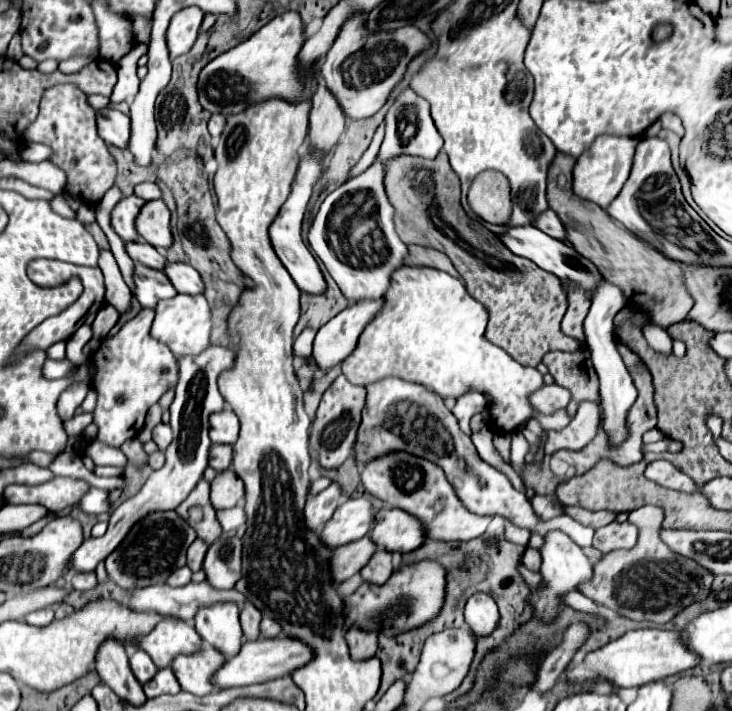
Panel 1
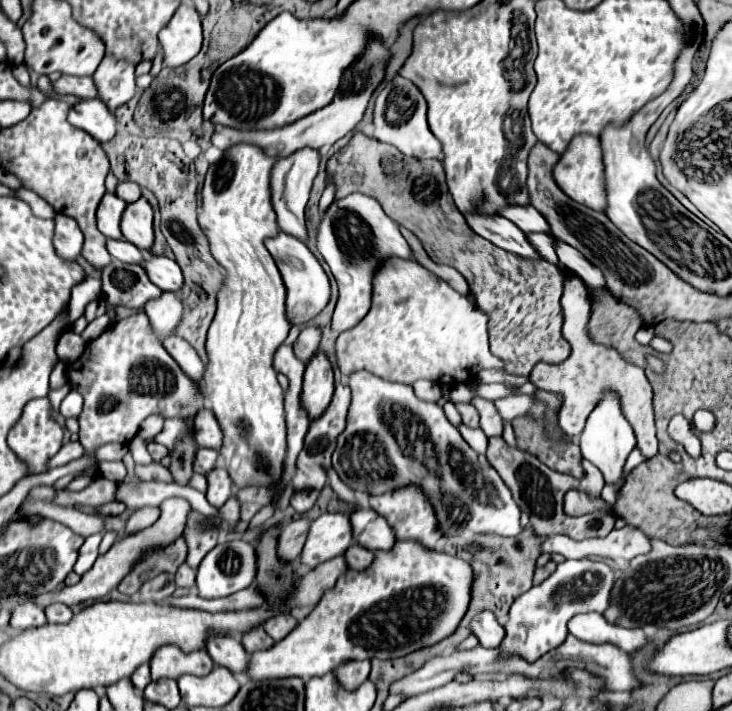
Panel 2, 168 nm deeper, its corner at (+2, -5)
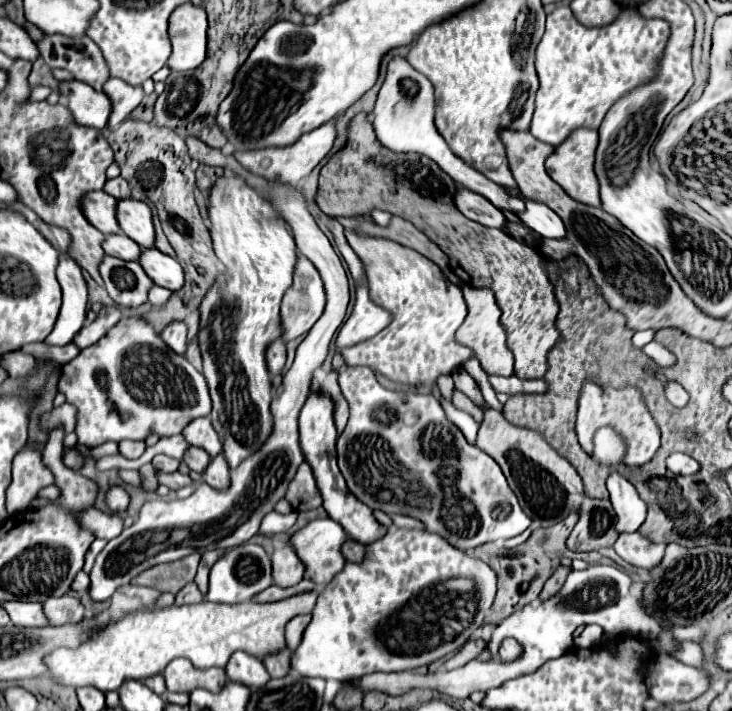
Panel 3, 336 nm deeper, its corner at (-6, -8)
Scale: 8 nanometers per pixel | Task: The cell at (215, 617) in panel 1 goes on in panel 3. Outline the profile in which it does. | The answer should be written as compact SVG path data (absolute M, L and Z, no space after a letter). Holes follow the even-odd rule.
M235 652L225 670L227 670L229 680L245 684L253 690L263 688L269 682L269 674L267 674L263 662L245 652Z

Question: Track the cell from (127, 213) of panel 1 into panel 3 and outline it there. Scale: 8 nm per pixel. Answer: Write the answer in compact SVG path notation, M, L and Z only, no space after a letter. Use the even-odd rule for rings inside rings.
M103 190L85 192L85 196L81 196L81 212L105 236L121 232L115 218L115 206L117 206L117 200L105 194Z

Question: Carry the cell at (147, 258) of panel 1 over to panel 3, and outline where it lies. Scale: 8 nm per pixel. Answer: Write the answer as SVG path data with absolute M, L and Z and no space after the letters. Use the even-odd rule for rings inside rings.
M113 234L107 236L103 242L103 250L109 256L119 256L121 260L137 260L141 254L141 246L135 244L129 236L125 234Z

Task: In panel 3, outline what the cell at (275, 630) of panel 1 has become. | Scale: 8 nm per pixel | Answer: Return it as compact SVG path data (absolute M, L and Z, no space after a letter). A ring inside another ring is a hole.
M311 614L297 616L297 618L289 620L289 624L287 624L287 628L285 628L285 638L287 638L287 648L289 648L289 650L295 650L295 648L301 644L303 630L307 628L309 620L311 620Z

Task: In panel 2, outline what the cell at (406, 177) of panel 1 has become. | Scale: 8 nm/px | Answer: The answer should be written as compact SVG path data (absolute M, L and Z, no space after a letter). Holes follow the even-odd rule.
M355 133L347 147L343 147L339 153L335 153L327 161L327 171L331 175L331 181L337 183L337 195L335 199L341 199L353 191L359 191L363 195L369 195L377 199L383 207L383 211L399 225L409 229L421 243L427 255L435 263L451 265L455 267L469 283L471 295L475 295L477 307L489 315L489 343L491 353L505 359L507 373L513 375L529 375L531 369L539 363L561 363L569 357L569 343L561 335L563 325L563 313L561 313L561 289L563 289L563 271L557 265L551 265L547 261L521 261L521 257L513 257L511 253L505 253L503 249L497 249L487 239L473 233L473 229L467 225L465 217L457 211L453 205L453 199L449 195L443 165L437 159L413 159L405 157L399 149L393 145L381 143L377 139L365 137L363 133Z

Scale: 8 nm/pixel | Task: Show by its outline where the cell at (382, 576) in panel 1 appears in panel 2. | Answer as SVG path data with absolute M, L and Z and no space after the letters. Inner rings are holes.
M353 543L351 549L345 551L345 559L347 559L349 569L353 569L353 571L365 571L373 563L375 555L373 555L373 551L369 551L369 549Z

